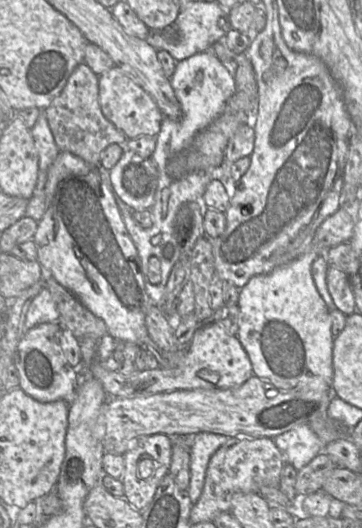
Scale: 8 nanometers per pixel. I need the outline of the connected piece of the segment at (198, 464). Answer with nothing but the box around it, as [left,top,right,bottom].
[188,432,229,504]

